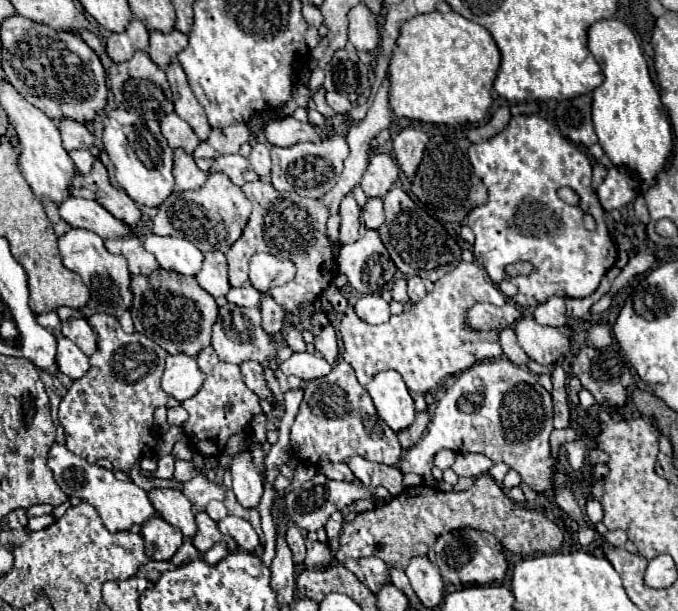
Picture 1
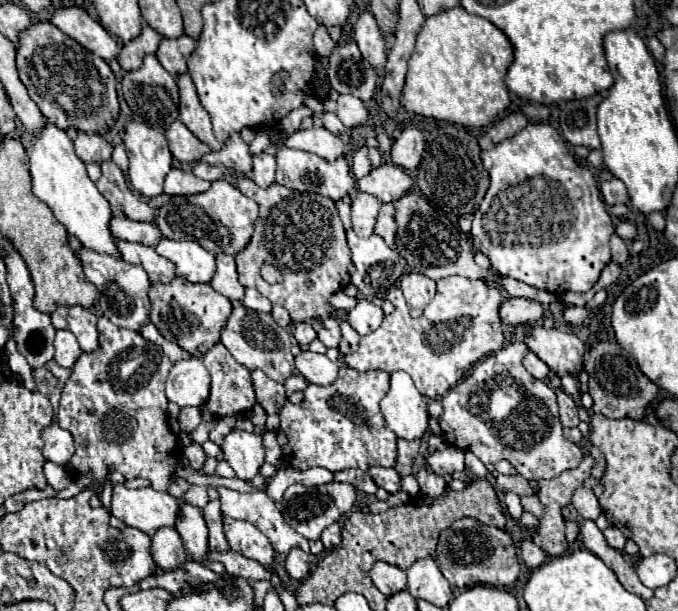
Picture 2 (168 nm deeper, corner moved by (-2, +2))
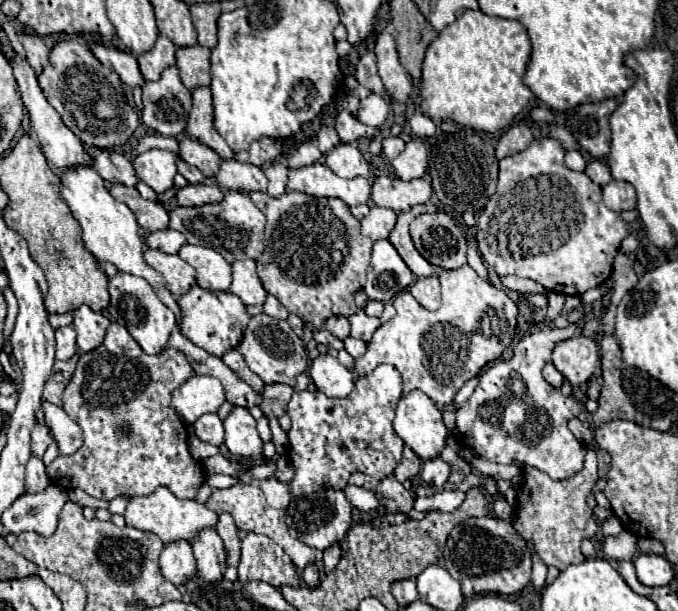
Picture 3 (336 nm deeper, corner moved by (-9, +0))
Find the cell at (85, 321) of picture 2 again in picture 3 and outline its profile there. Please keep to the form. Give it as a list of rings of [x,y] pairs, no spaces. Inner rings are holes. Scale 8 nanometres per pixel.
[[[81,305],[77,311],[73,311],[73,315],[75,315],[73,327],[77,331],[77,345],[81,353],[97,349],[103,343],[109,321],[101,313],[91,311],[87,305]]]

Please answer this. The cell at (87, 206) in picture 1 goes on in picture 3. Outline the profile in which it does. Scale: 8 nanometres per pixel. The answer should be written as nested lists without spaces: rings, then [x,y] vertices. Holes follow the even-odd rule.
[[[163,229],[163,231],[145,233],[145,245],[149,249],[159,249],[163,253],[177,253],[181,245],[185,245],[185,237],[179,231]]]

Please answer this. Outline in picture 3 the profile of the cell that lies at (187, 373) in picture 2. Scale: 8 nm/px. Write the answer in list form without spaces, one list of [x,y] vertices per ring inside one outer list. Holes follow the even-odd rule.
[[[195,373],[173,391],[173,407],[185,423],[193,423],[205,413],[217,413],[225,401],[225,389],[219,379]]]

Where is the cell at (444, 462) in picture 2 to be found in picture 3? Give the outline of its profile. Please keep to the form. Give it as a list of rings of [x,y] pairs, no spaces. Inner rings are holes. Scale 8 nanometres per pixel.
[[[435,457],[435,459],[429,459],[423,463],[421,479],[429,485],[441,487],[443,483],[449,481],[449,475],[451,475],[451,465],[445,463],[441,457]]]

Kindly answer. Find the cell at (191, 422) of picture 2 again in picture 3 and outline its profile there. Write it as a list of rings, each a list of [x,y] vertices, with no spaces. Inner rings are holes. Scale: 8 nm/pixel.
[[[215,413],[201,415],[193,423],[193,429],[195,429],[195,435],[201,441],[207,441],[207,443],[217,445],[217,447],[223,443],[223,423],[221,423],[221,419]]]

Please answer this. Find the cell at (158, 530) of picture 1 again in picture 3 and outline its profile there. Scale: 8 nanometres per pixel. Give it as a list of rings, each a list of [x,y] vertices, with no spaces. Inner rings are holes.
[[[177,539],[165,545],[165,549],[161,551],[159,563],[161,563],[161,573],[173,585],[183,585],[185,579],[189,579],[189,575],[197,573],[191,543],[185,539]]]

